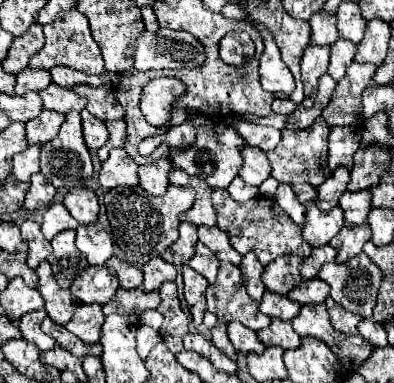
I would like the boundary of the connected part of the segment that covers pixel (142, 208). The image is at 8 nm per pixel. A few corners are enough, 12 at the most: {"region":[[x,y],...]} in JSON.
{"region":[[191,187],[105,193],[123,259],[143,267],[179,235]]}

